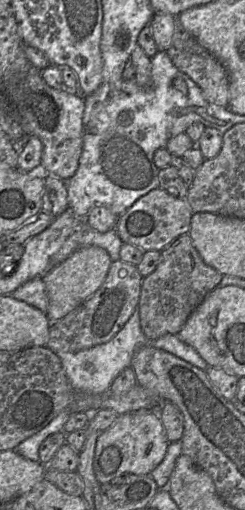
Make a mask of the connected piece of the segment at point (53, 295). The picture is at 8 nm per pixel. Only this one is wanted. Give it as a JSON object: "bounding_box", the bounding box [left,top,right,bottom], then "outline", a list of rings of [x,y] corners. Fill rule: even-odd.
{"bounding_box":[42,246,111,322],"outline":[[[86,246],[73,252],[67,259],[50,268],[42,277],[48,297],[46,315],[51,322],[56,322],[81,305],[104,282],[111,258],[106,250],[98,246]]]}

